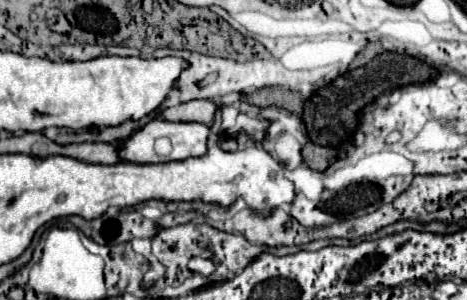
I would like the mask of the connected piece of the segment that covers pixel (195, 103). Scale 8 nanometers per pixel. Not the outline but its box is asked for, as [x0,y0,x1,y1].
[159,100,219,124]

